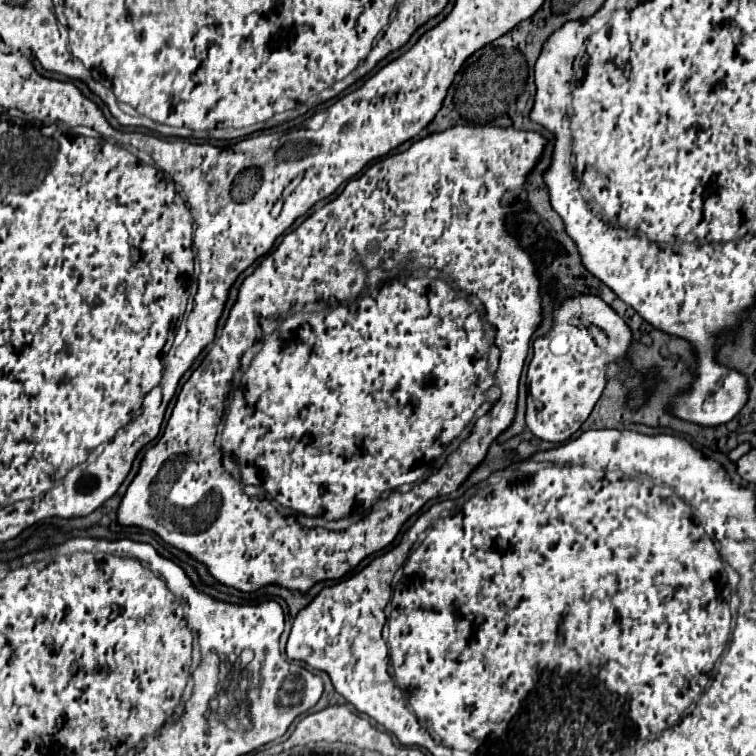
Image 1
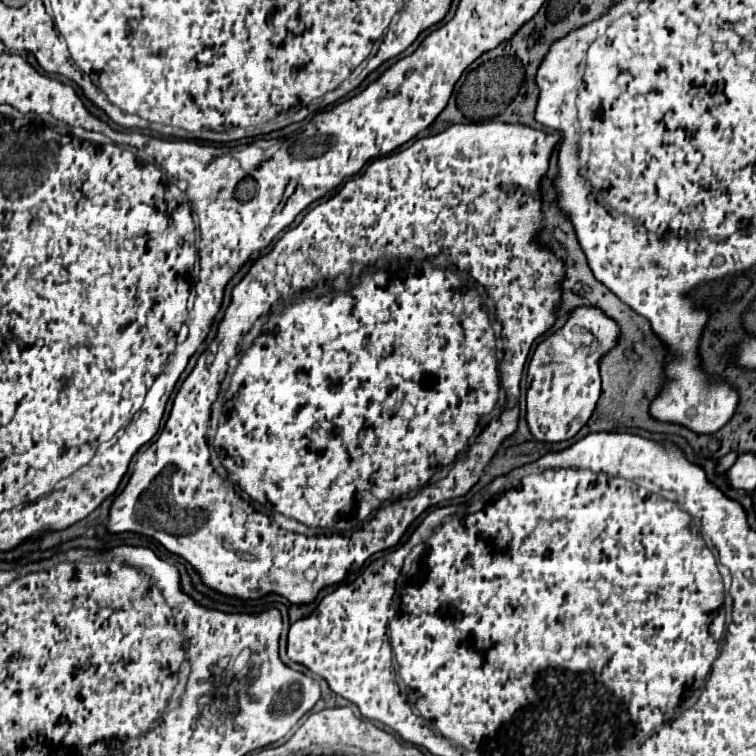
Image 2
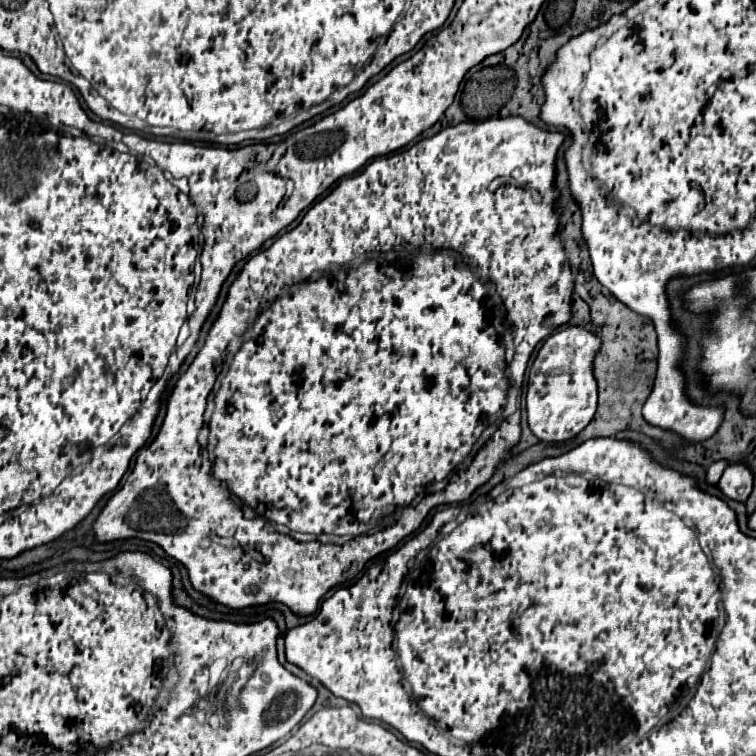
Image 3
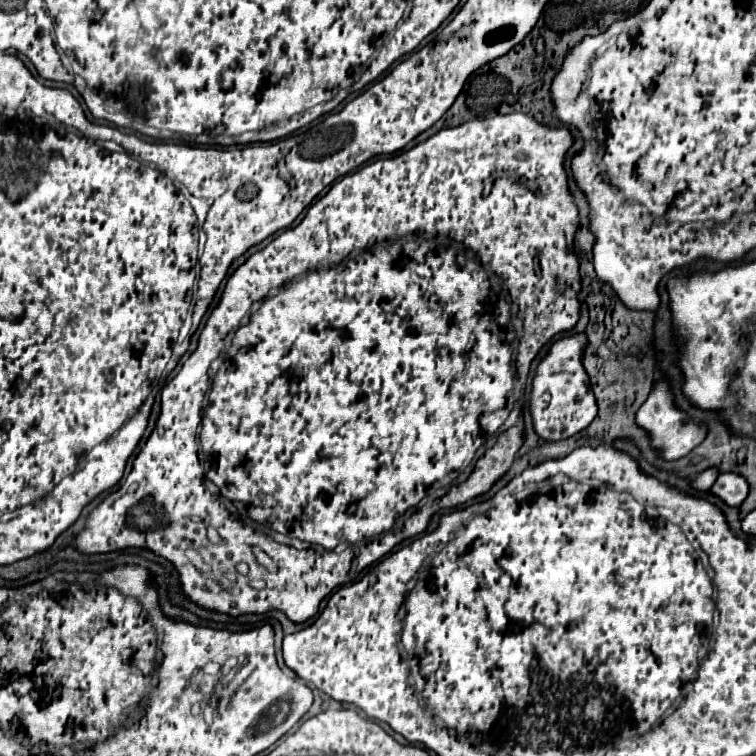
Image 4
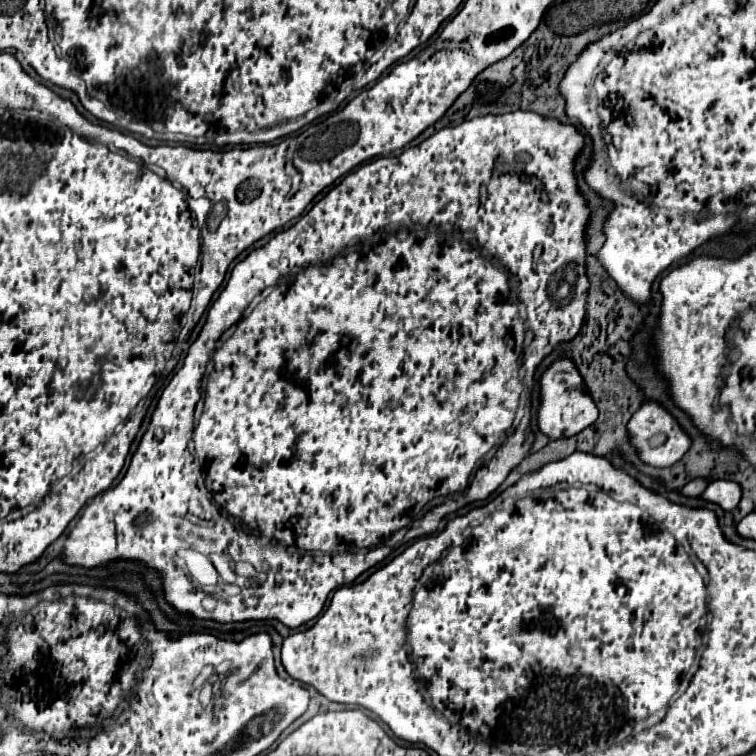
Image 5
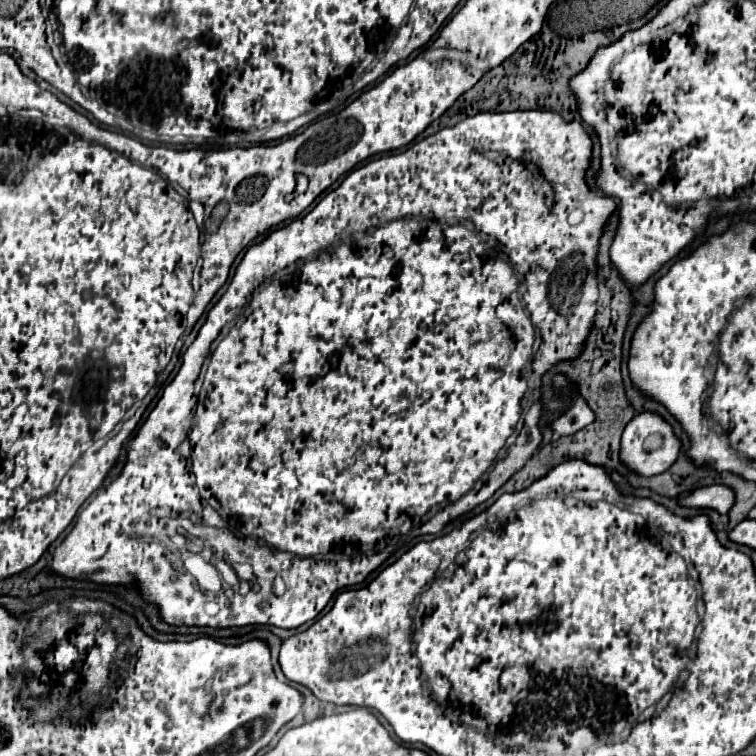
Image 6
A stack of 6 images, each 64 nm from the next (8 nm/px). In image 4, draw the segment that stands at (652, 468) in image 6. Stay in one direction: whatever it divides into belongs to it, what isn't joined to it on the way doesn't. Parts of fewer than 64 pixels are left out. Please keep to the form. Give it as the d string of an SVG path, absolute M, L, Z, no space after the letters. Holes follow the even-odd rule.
M658 380L656 388L650 392L648 400L640 406L640 410L636 412L636 424L648 432L650 436L650 446L658 452L658 456L662 460L678 460L682 456L686 456L696 444L700 444L706 436L706 428L696 426L694 422L688 420L686 412L680 412L674 402L672 402L672 394L670 388L664 380Z

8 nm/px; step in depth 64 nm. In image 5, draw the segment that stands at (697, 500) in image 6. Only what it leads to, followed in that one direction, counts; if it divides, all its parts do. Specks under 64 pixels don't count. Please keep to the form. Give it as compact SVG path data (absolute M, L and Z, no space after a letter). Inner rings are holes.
M716 480L716 482L710 482L706 486L706 490L700 494L702 500L706 502L714 502L718 504L722 510L730 512L738 506L740 502L740 486L730 482L730 480Z

